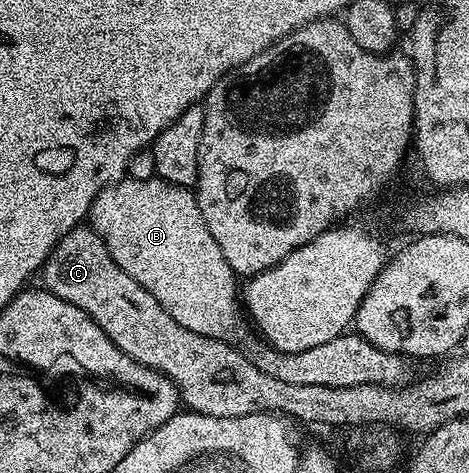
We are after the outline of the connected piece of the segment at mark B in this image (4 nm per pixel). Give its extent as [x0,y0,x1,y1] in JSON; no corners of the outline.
[88,176,411,388]

